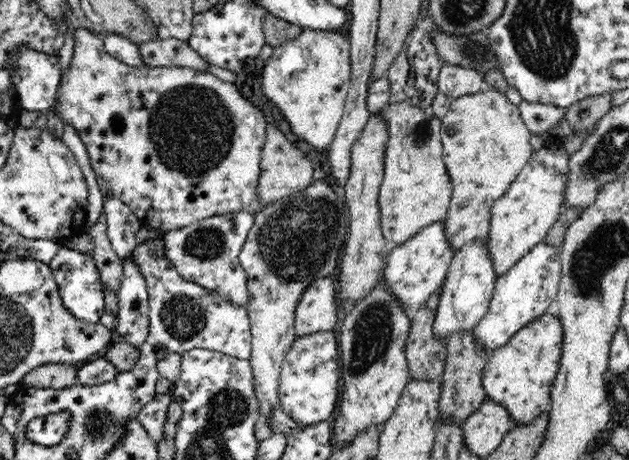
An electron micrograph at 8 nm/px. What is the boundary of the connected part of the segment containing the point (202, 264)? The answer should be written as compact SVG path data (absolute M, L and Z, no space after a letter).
M229 212L202 220L161 235L167 259L184 280L199 284L199 287L208 291L217 291L228 303L247 308L247 274L238 257L254 225L254 215L247 212Z

